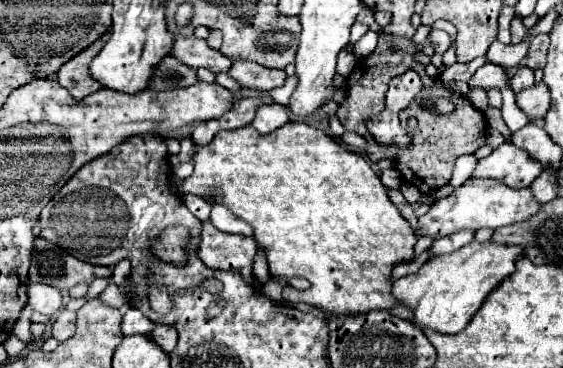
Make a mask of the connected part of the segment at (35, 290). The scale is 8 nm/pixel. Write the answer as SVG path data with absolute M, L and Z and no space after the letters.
M29 284L29 304L45 316L57 316L61 310L63 296L57 288L53 286L43 286L43 284Z

